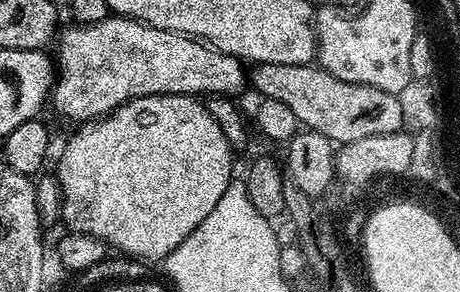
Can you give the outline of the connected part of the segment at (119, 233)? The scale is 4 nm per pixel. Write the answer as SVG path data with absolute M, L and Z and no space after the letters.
M149 95L133 99L122 103L101 119L92 119L81 124L75 131L78 132L63 145L62 156L58 159L56 178L58 188L62 190L61 222L66 222L71 232L101 239L107 248L114 250L115 247L118 250L115 252L138 261L140 259L165 260L166 256L172 253L172 249L176 249L176 245L180 245L180 241L184 241L184 237L188 237L188 233L192 233L196 225L200 225L200 221L208 217L208 213L212 213L216 201L224 197L224 189L228 189L228 185L232 182L230 170L233 169L234 163L230 160L230 155L232 156L230 142L224 137L220 125L216 125L209 106L201 98L193 95Z

